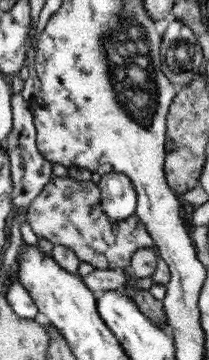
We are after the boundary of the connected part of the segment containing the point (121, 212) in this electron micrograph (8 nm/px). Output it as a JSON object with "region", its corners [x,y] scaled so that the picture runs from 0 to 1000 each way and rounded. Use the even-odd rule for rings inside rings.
{"region":[[[517,481],[483,489],[483,572],[536,617],[584,617],[656,581],[656,533],[603,483]]]}

